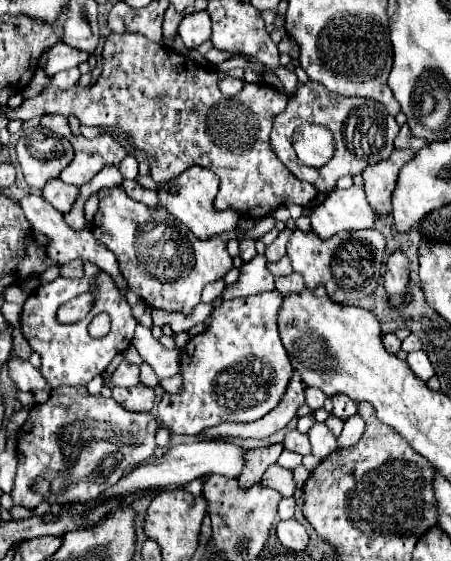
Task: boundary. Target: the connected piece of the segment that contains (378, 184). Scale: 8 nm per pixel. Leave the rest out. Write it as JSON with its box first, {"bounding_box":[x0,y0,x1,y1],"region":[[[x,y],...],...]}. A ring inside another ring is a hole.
{"bounding_box":[362,149,416,213],"region":[[[394,149],[392,155],[380,163],[368,165],[362,171],[366,197],[376,213],[392,211],[392,193],[396,187],[398,173],[404,163],[408,163],[416,153],[412,149]]]}

